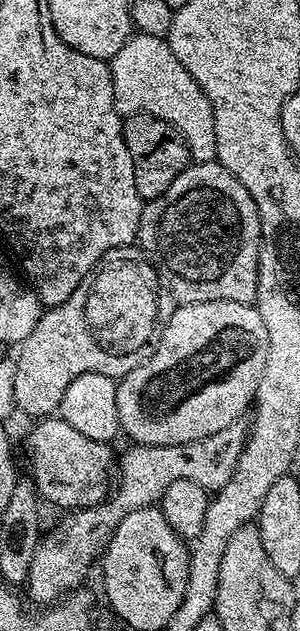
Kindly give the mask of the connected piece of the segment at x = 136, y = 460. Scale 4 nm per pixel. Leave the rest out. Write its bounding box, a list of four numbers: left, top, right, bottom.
[26,421,247,608]

